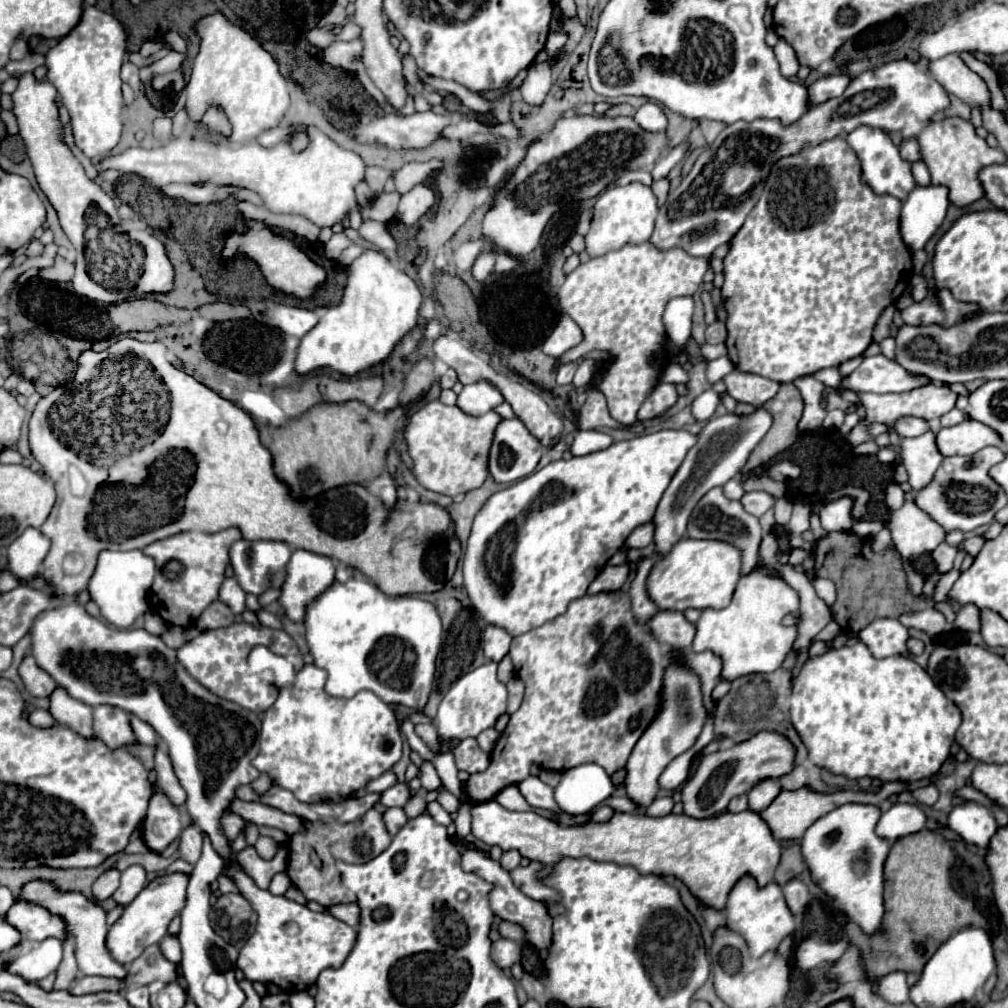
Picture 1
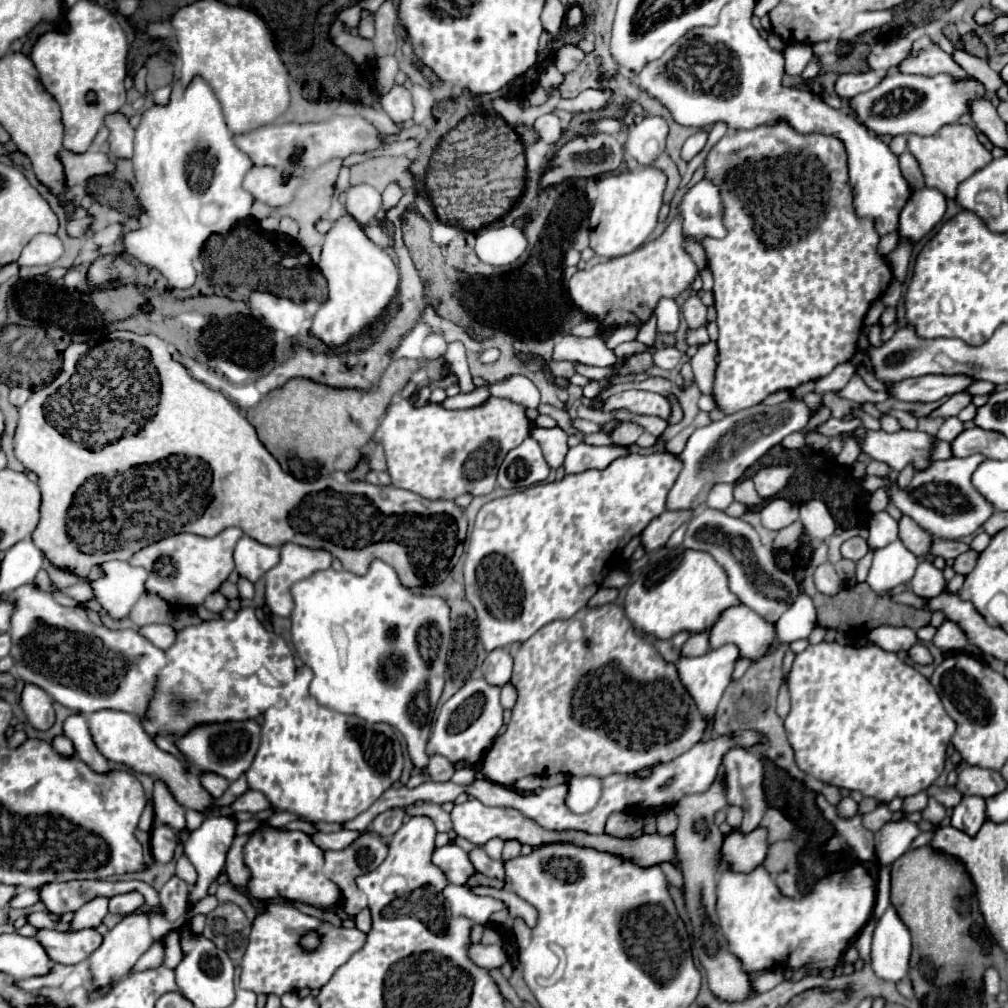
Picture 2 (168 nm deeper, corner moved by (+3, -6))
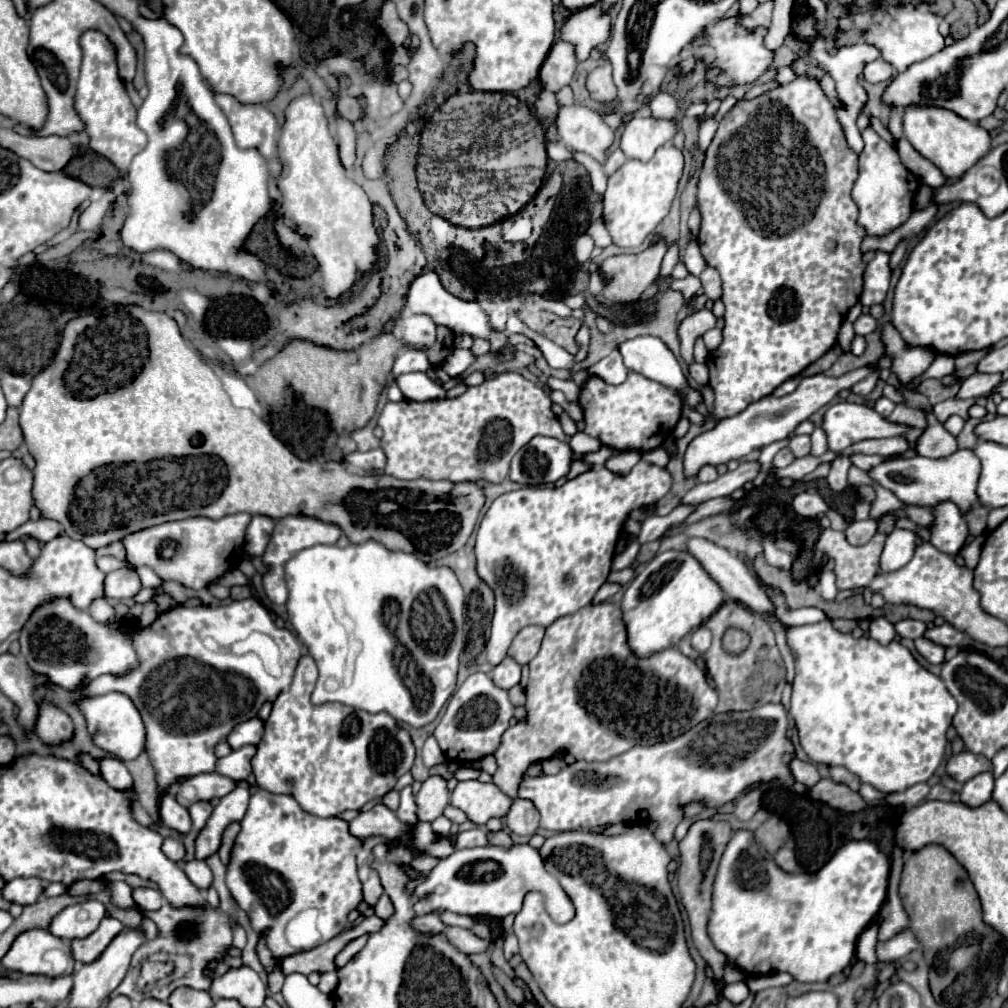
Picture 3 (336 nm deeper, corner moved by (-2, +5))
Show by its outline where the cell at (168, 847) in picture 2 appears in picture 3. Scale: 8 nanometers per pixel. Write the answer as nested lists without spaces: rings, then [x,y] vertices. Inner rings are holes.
[[[165,838],[165,842],[163,842],[163,852],[165,852],[165,856],[169,858],[169,860],[173,860],[173,862],[179,862],[183,856],[185,856],[185,848],[183,848],[183,844],[181,844],[181,840],[177,840],[177,838]]]

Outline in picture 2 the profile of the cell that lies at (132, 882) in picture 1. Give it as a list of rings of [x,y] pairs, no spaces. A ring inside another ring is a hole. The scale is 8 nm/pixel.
[[[138,891],[126,893],[126,895],[116,895],[110,899],[110,913],[122,913],[130,915],[136,913],[138,909],[144,907],[144,897]]]

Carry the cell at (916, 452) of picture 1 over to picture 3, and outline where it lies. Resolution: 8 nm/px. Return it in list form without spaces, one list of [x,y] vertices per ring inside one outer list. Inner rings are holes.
[[[841,402],[841,404],[835,404],[831,406],[827,412],[825,412],[825,418],[823,418],[823,430],[827,434],[827,440],[829,440],[829,450],[839,454],[841,450],[845,450],[847,446],[855,444],[855,442],[861,442],[861,440],[867,440],[867,438],[891,438],[893,434],[901,434],[903,438],[907,438],[909,444],[913,444],[919,436],[921,436],[921,428],[915,428],[915,426],[907,426],[907,424],[899,424],[899,422],[891,422],[887,418],[883,418],[881,414],[877,414],[873,408],[869,406],[861,406],[861,404],[851,404],[851,402]]]

